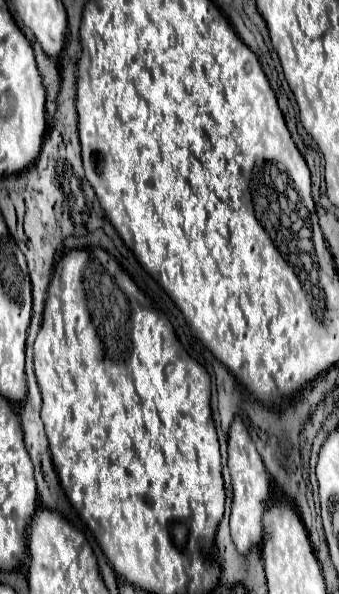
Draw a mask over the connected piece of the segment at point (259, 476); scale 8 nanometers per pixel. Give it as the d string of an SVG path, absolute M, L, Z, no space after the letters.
M237 415L229 429L229 471L231 471L231 487L233 487L233 503L231 503L231 537L241 555L247 555L253 545L259 545L263 539L261 517L265 511L265 503L269 499L269 475L265 471L263 459L257 453L241 417Z

